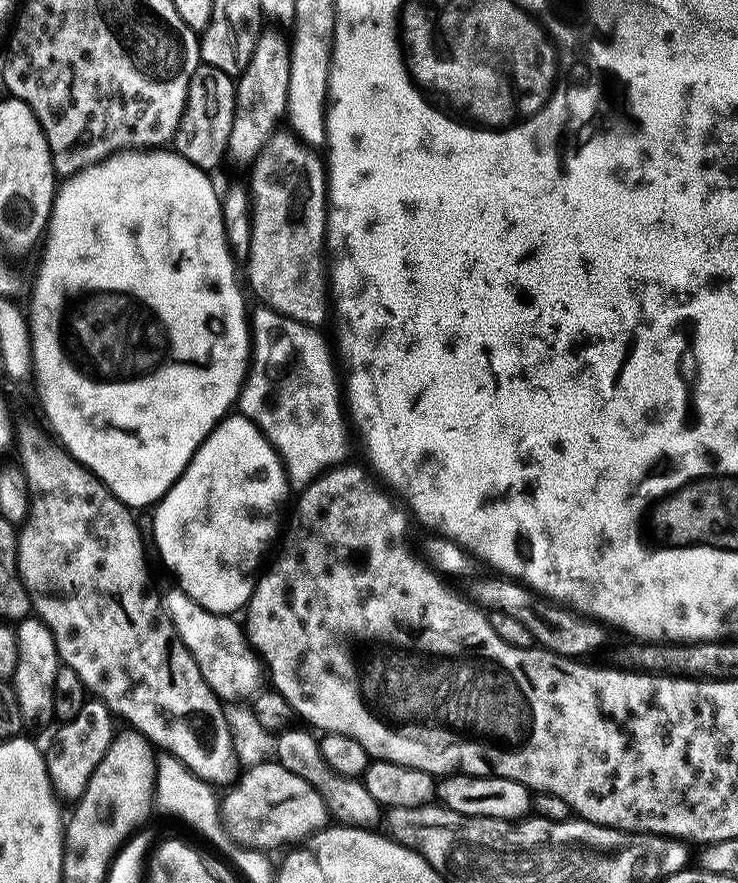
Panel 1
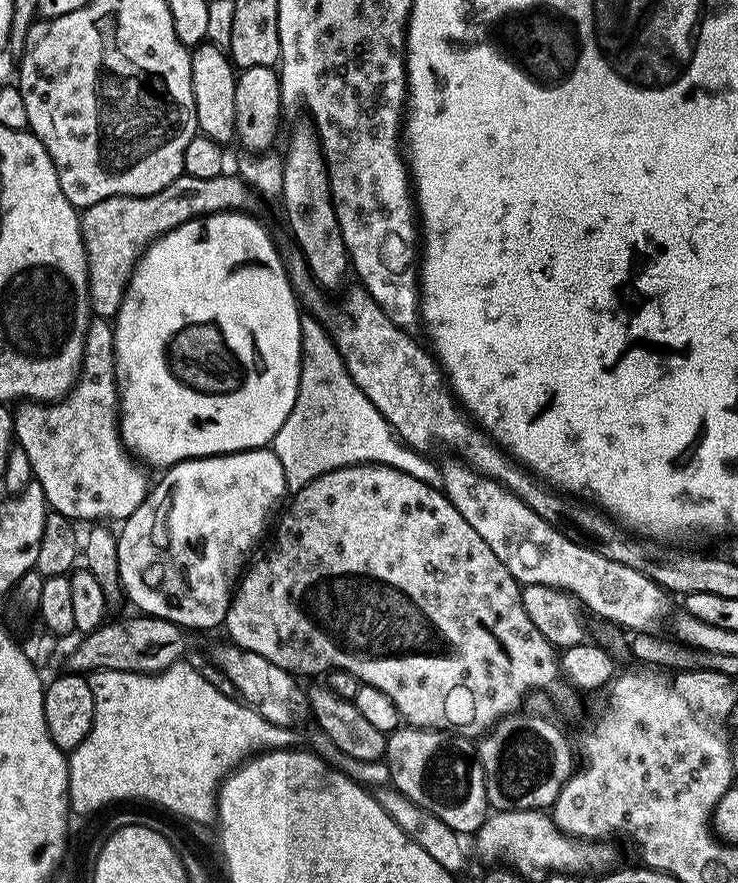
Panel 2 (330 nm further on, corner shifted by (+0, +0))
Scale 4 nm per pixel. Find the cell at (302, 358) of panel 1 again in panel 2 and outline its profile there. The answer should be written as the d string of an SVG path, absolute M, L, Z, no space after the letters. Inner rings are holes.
M307 314L300 318L300 381L298 398L290 418L282 422L282 430L272 439L271 447L282 462L289 489L305 488L314 478L330 470L345 468L347 464L379 463L389 464L403 472L412 472L432 488L440 488L443 474L436 464L420 460L416 468L412 466L416 456L396 442L397 437L384 416L362 394L354 378L346 370L338 346L330 334L313 316Z

